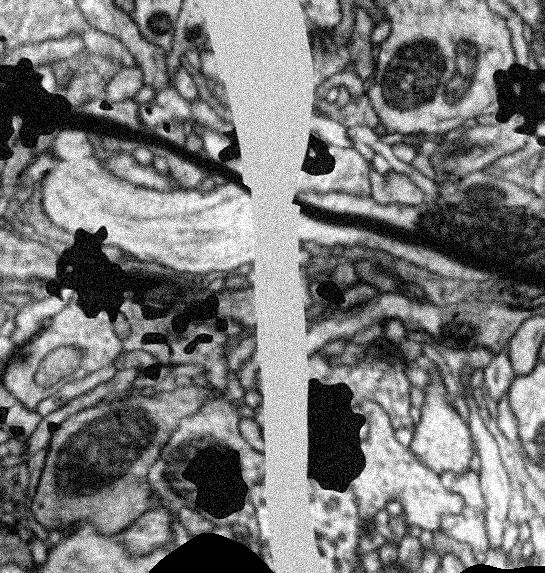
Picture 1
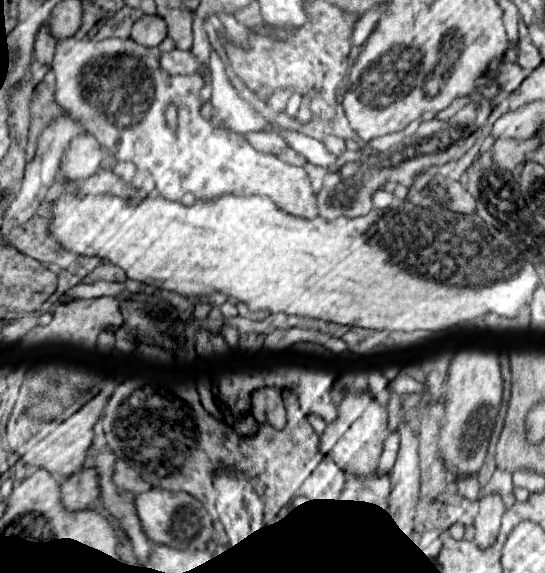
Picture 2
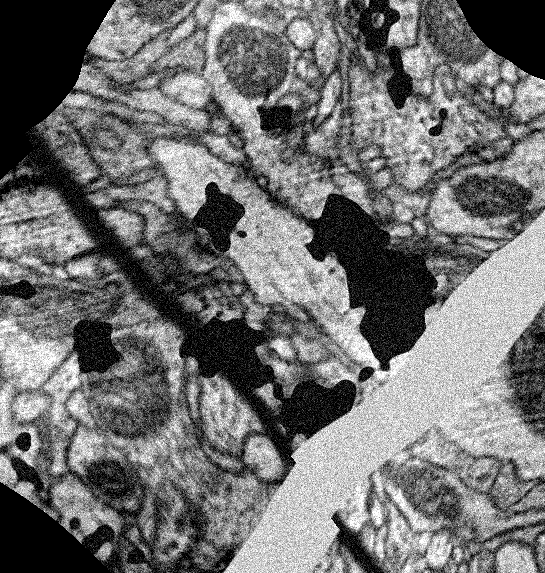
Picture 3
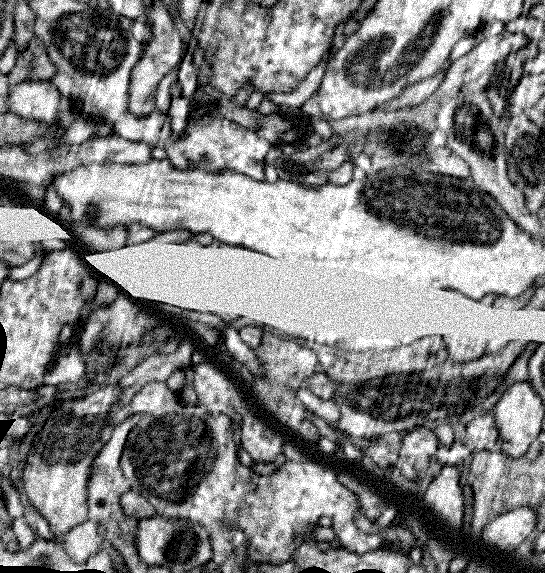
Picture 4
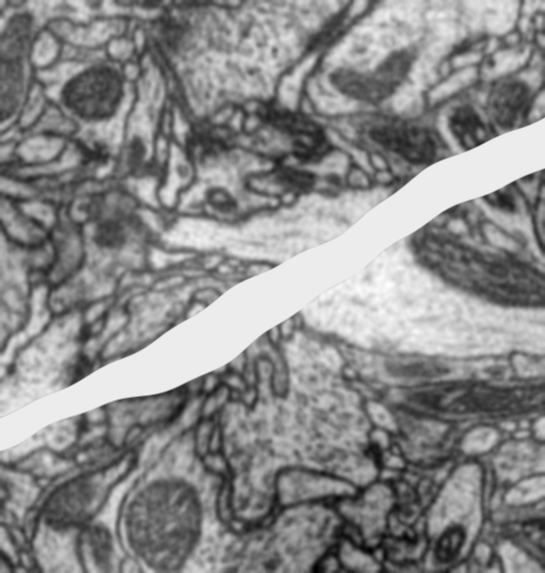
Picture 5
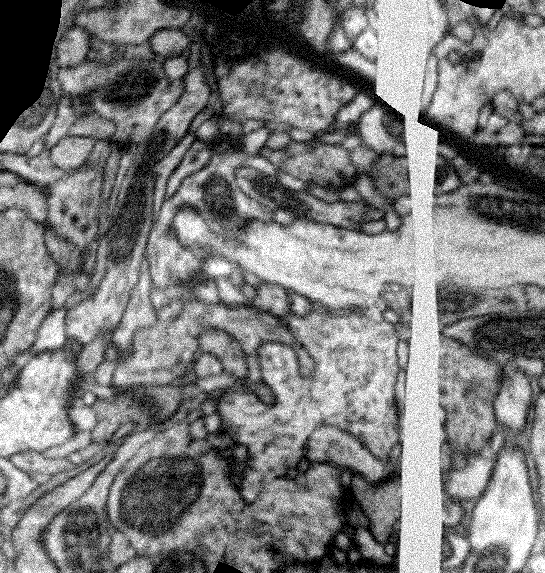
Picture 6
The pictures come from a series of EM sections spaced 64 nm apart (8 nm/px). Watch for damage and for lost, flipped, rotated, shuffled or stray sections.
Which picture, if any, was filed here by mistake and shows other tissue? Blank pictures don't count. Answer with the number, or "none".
none

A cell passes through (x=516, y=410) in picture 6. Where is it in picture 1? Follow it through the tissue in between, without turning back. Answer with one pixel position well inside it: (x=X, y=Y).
(x=523, y=347)

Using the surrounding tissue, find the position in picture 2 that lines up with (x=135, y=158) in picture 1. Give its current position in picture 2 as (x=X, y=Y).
(x=122, y=169)

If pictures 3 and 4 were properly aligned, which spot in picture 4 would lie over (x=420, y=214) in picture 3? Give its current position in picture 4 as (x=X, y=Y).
(x=316, y=109)

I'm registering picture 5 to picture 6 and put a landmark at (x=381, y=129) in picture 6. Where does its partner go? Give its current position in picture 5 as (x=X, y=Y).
(x=336, y=93)

